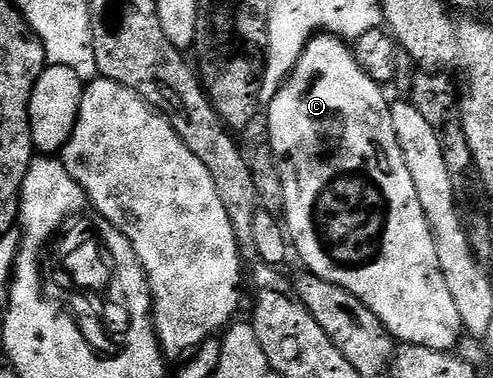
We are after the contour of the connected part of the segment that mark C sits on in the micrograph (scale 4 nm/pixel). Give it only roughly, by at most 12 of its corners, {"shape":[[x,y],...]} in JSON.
{"shape":[[309,42],[267,103],[303,269],[397,343],[462,327],[381,83]]}

